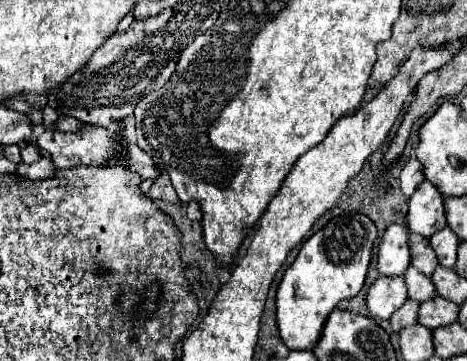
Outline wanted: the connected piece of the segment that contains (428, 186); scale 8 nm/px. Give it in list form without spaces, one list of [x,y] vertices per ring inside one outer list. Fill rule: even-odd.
[[[427,180],[415,190],[409,200],[409,222],[411,232],[417,232],[425,238],[431,238],[437,230],[447,226],[445,206],[441,192]]]

